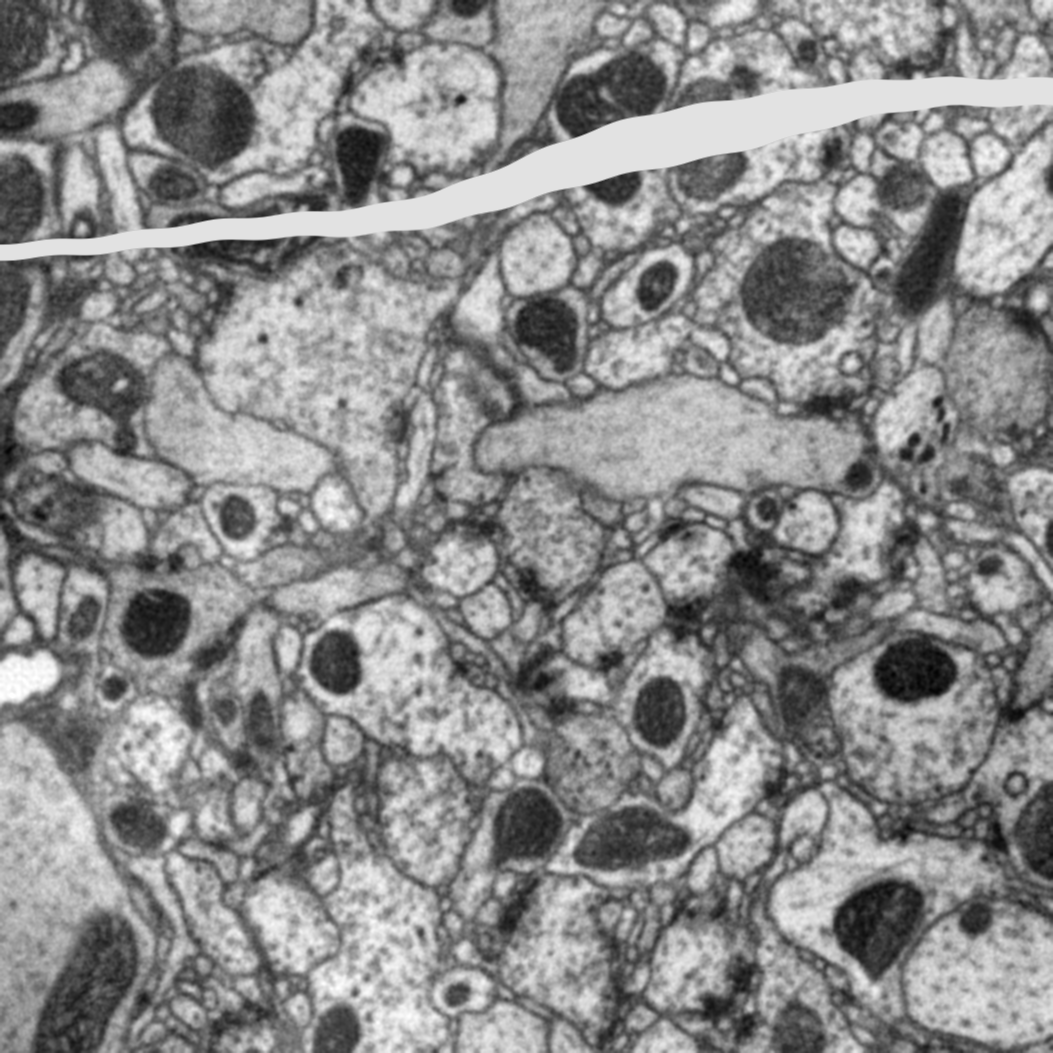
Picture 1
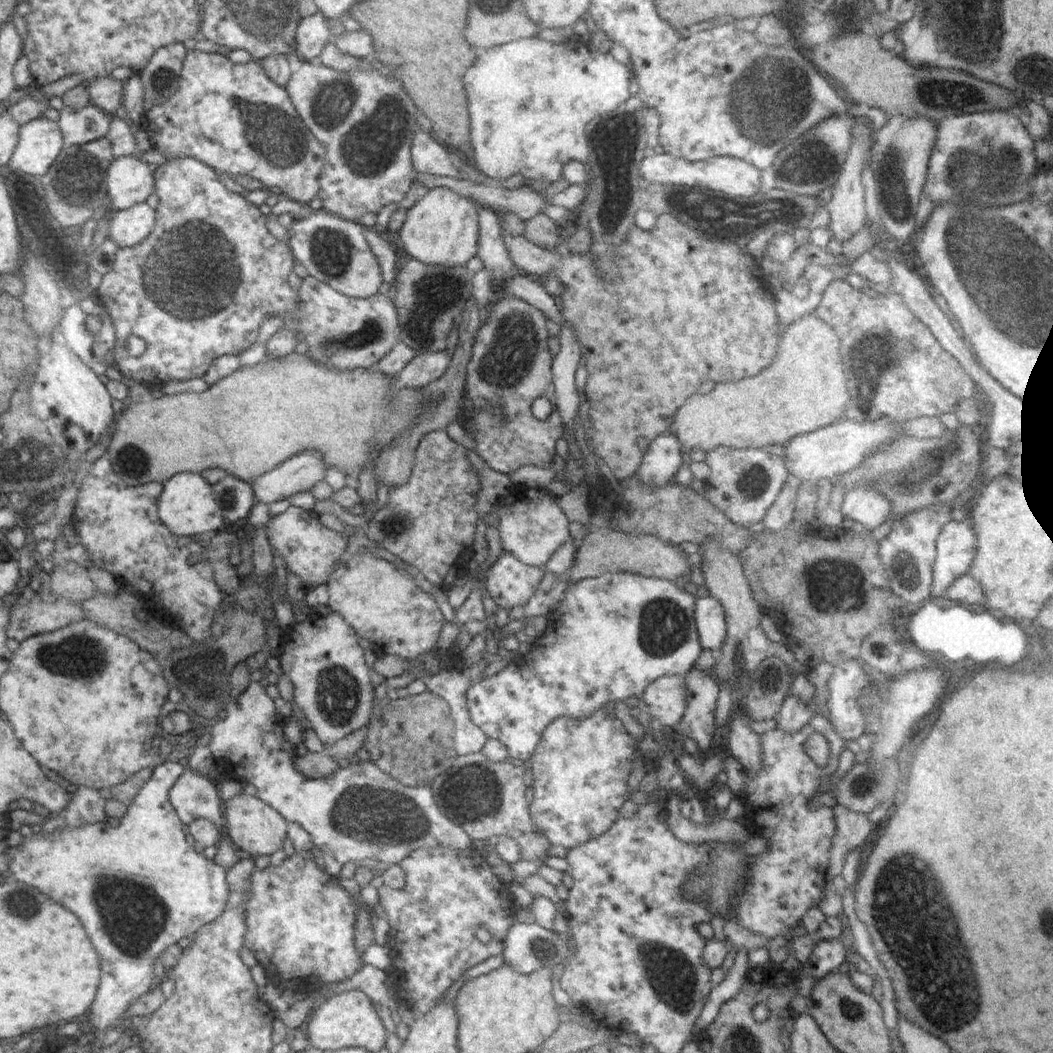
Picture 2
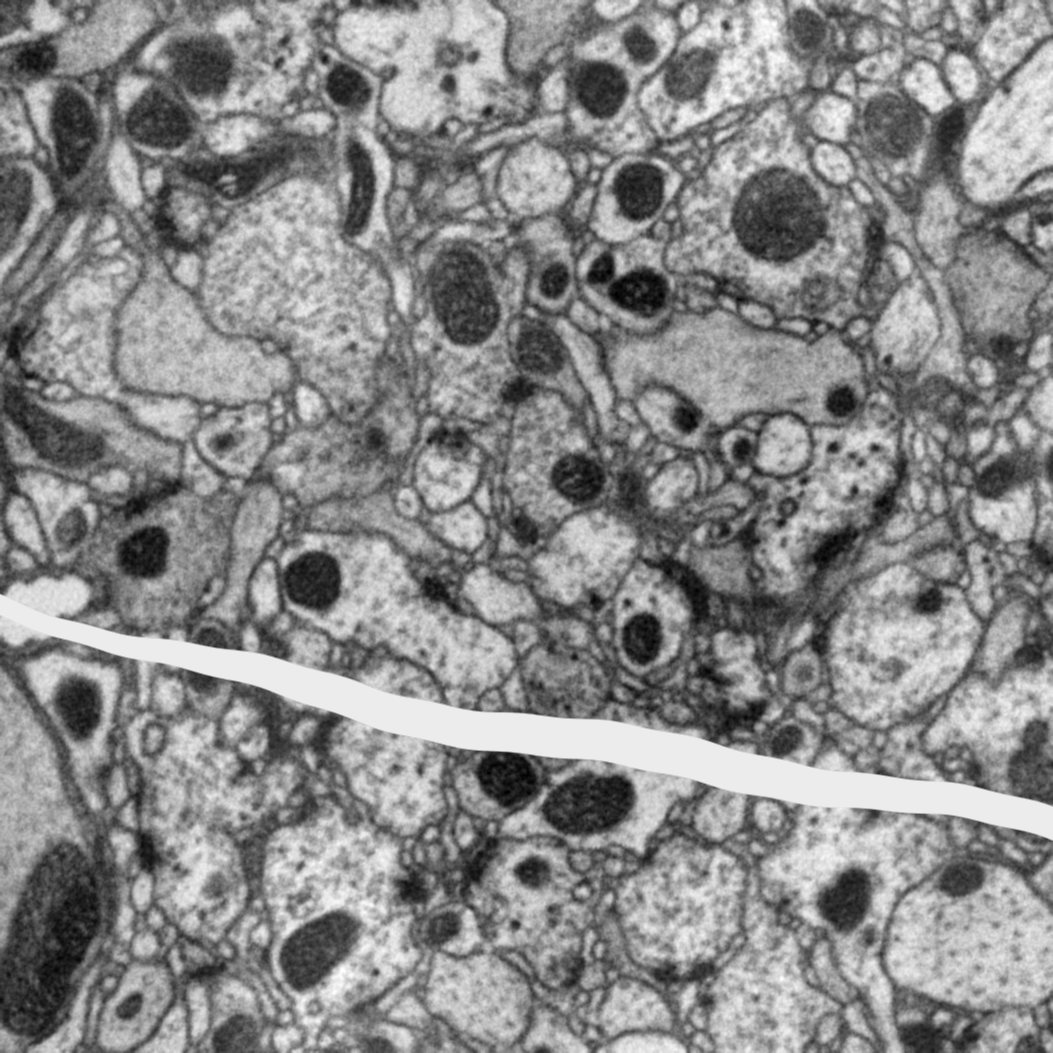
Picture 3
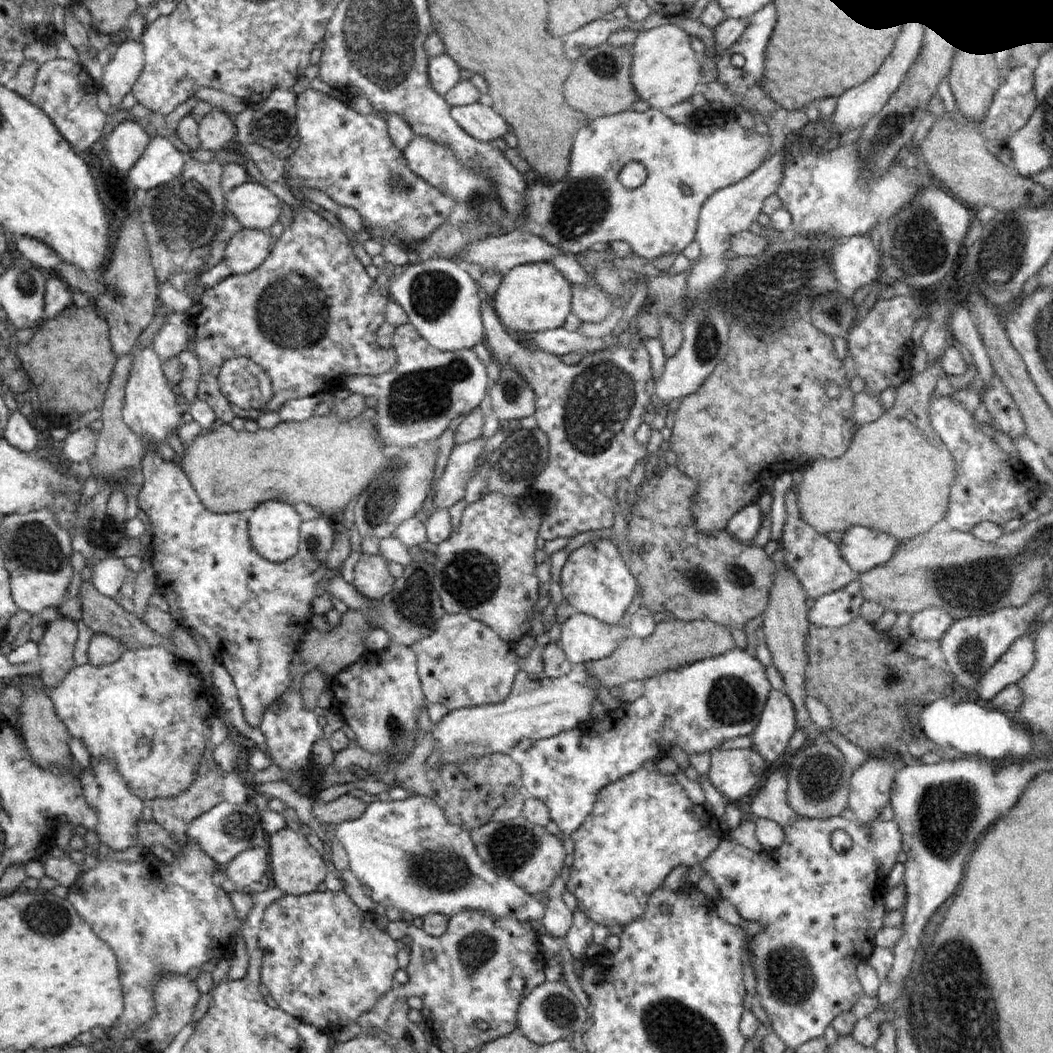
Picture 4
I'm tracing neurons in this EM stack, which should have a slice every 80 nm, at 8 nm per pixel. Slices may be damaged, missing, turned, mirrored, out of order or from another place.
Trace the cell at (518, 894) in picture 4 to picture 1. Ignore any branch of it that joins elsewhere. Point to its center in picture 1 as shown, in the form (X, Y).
(635, 842)

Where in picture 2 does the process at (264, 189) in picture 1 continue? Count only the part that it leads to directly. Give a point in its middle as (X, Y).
(737, 179)

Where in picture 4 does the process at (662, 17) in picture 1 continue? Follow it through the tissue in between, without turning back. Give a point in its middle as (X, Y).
(444, 73)

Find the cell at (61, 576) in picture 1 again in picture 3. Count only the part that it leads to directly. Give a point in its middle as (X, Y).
(20, 521)

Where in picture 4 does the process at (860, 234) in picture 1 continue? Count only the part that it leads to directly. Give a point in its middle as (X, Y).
(248, 249)

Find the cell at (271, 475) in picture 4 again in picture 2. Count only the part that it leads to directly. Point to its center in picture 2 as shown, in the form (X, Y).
(253, 421)

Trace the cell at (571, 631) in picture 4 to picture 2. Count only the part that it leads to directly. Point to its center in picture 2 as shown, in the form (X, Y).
(510, 583)

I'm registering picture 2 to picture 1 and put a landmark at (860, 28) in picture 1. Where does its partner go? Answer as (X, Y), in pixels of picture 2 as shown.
(108, 45)

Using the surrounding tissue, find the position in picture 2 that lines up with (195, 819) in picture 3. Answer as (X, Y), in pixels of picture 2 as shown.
(780, 827)

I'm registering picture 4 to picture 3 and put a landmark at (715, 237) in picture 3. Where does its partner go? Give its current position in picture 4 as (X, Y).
(351, 336)

